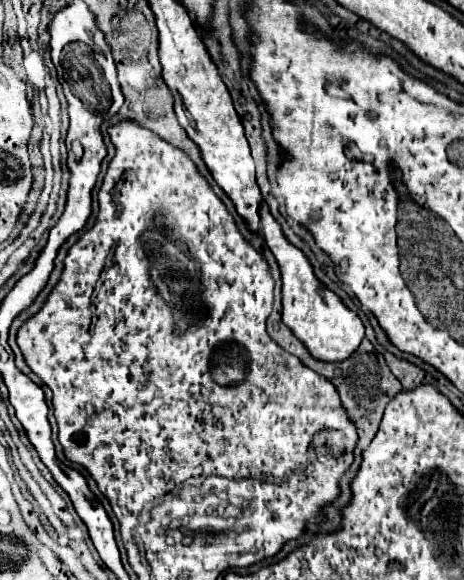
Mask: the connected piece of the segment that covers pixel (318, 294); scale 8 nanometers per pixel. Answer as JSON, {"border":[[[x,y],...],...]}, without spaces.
{"border":[[[262,202],[258,214],[260,214],[262,234],[266,238],[266,244],[276,256],[280,272],[282,272],[282,304],[284,304],[282,320],[284,324],[306,344],[306,348],[310,350],[310,354],[314,354],[314,358],[324,360],[324,362],[346,360],[346,356],[350,356],[364,338],[362,320],[358,318],[356,312],[346,308],[340,296],[324,288],[324,284],[314,276],[314,270],[306,254],[284,236],[280,224],[270,214],[270,208],[266,202]]]}

